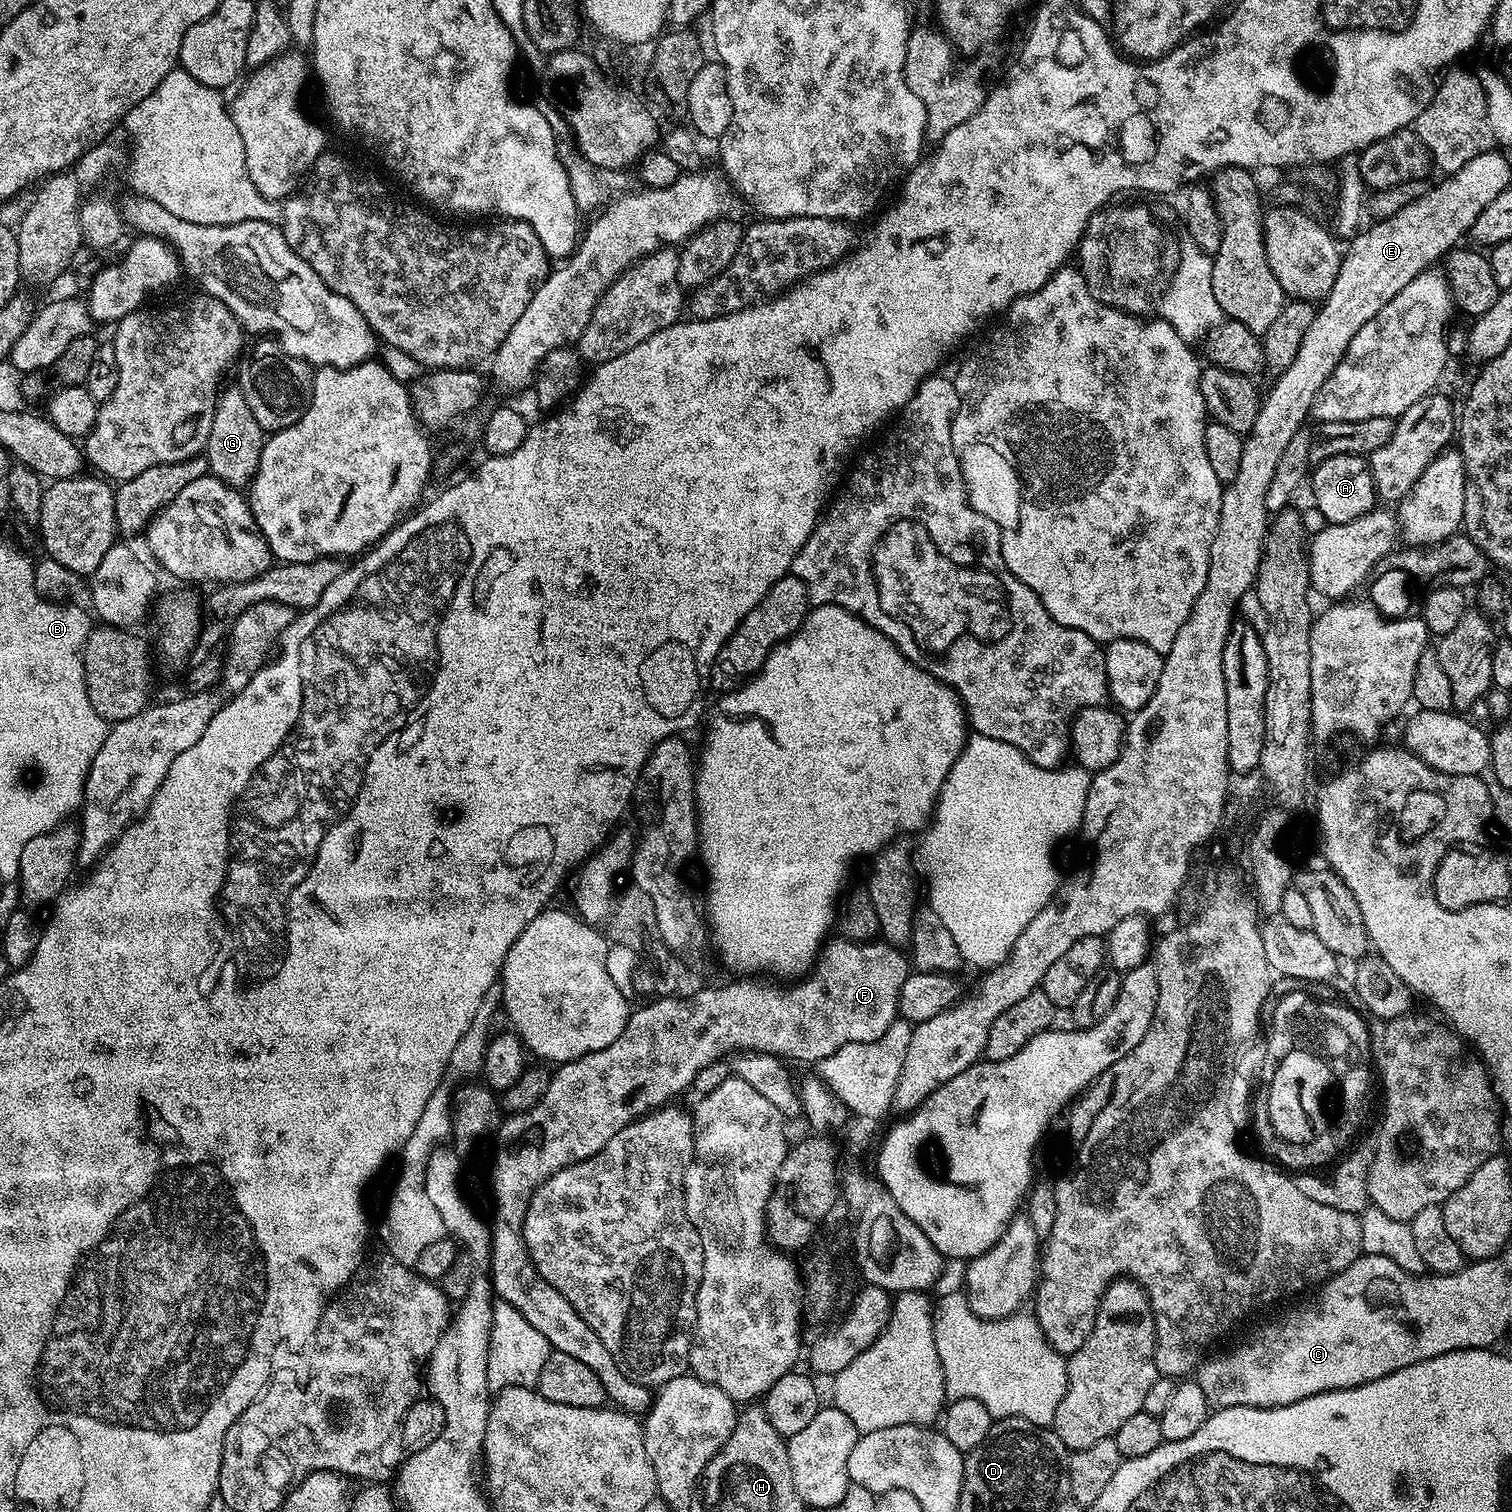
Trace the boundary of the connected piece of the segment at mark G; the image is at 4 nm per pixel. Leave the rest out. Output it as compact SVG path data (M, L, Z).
M239 386L225 387L217 396L216 409L212 411L210 438L206 449L209 473L234 489L247 489L256 477L265 439L264 428L258 426L258 418L254 418Z

